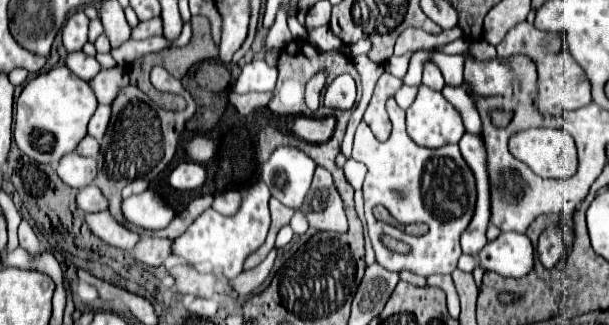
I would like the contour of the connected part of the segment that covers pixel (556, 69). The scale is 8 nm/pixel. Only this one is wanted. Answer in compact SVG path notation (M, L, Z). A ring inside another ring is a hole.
M519 23L515 25L507 37L497 45L497 55L517 55L523 53L527 57L531 57L537 65L537 73L539 73L539 99L537 105L543 113L547 115L555 115L559 109L579 109L591 103L591 85L589 79L585 77L583 69L573 61L567 43L563 41L563 49L559 53L555 53L555 35L559 33L547 33L547 31L539 31L535 29L531 23Z

